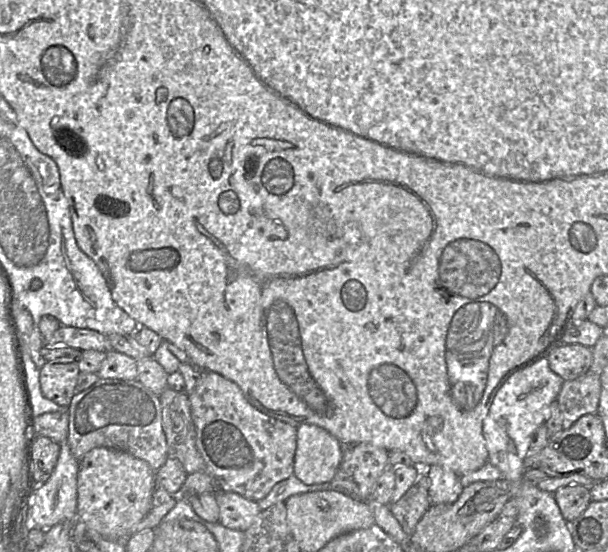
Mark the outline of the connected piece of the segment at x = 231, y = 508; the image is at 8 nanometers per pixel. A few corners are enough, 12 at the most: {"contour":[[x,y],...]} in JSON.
{"contour":[[218,490],[219,523],[245,532],[261,511],[257,501]]}

